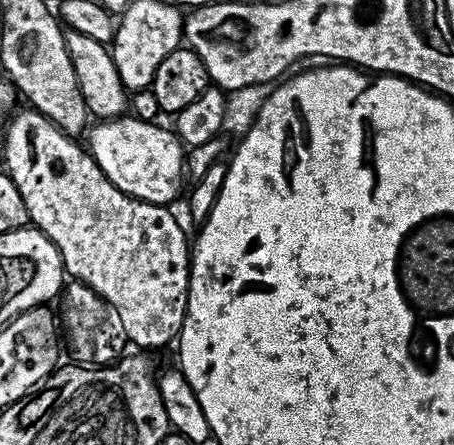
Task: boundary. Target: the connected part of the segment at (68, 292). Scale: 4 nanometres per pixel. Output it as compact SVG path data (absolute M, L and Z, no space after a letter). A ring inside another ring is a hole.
M81 281L67 282L60 292L61 299L60 323L64 328L65 344L67 341L74 354L73 362L78 365L113 364L125 352L122 350L128 347L124 325L120 325L120 313L117 309Z

